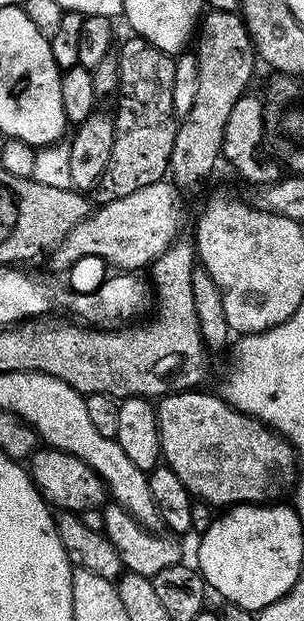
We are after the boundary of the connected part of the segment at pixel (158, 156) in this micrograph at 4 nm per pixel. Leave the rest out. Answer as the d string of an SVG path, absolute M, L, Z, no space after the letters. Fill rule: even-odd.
M130 36L119 46L119 76L121 85L115 98L115 108L131 110L131 126L117 128L115 144L111 152L111 174L103 179L103 184L96 184L97 202L104 204L111 200L119 200L127 196L127 192L135 192L135 188L147 188L147 184L162 181L169 174L171 148L175 148L175 136L179 125L178 115L173 109L173 93L175 92L174 55L165 54L147 39ZM133 168L133 178L125 178L125 172Z

